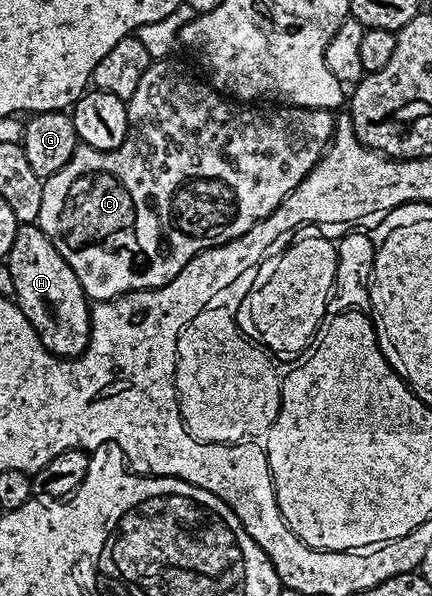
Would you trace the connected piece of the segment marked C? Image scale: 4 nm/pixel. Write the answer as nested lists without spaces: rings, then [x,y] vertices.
[[[166,58],[154,60],[149,69],[139,78],[139,86],[133,97],[127,101],[129,109],[129,129],[125,135],[125,141],[121,143],[114,152],[104,152],[94,148],[79,146],[75,154],[71,154],[71,162],[63,166],[55,174],[44,177],[41,189],[43,190],[43,206],[39,206],[39,218],[37,224],[47,238],[63,254],[67,266],[75,270],[75,278],[83,286],[86,297],[90,301],[114,300],[116,296],[124,296],[127,292],[141,292],[145,288],[161,288],[187,262],[191,262],[193,256],[198,256],[208,248],[218,248],[221,244],[231,242],[239,238],[239,234],[247,234],[255,222],[267,218],[271,210],[275,210],[311,174],[311,170],[321,161],[321,155],[329,147],[335,131],[335,116],[332,111],[324,108],[295,108],[292,106],[250,106],[245,102],[234,102],[216,92],[204,79],[192,76],[185,72],[181,64],[176,64],[176,59]]]

